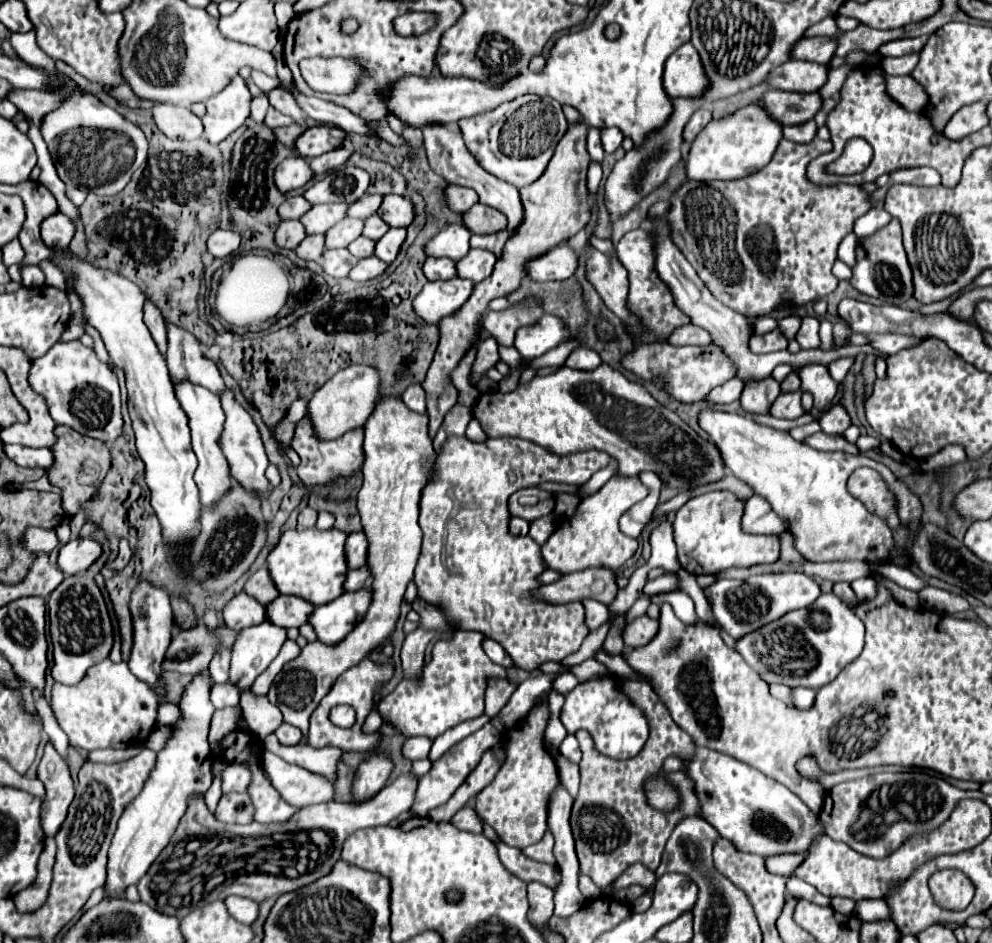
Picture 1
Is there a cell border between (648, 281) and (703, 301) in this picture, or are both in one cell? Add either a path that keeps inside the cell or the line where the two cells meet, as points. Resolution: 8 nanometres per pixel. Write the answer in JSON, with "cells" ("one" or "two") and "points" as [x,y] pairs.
{"cells":"two","points":[[656,263],[657,275],[660,276],[665,285],[669,286],[669,291],[672,291],[673,301],[676,303],[676,306],[689,317]]}

